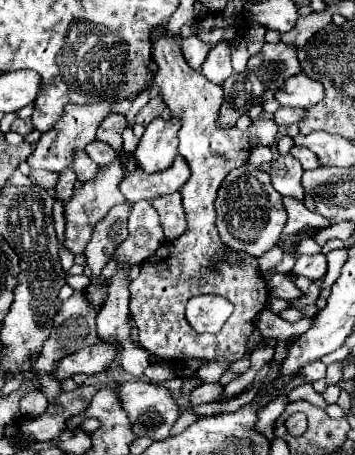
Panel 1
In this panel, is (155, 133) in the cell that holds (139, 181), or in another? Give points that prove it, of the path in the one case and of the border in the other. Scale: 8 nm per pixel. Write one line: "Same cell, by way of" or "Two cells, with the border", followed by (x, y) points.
Two cells, with the border (136, 164), (147, 173), (162, 172), (162, 170), (167, 170), (167, 167), (171, 166), (174, 158), (179, 155)

